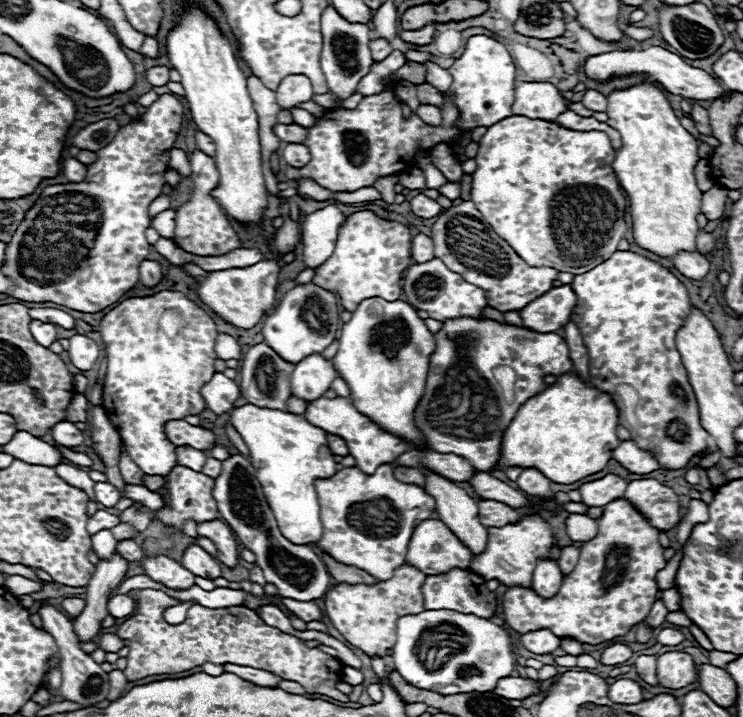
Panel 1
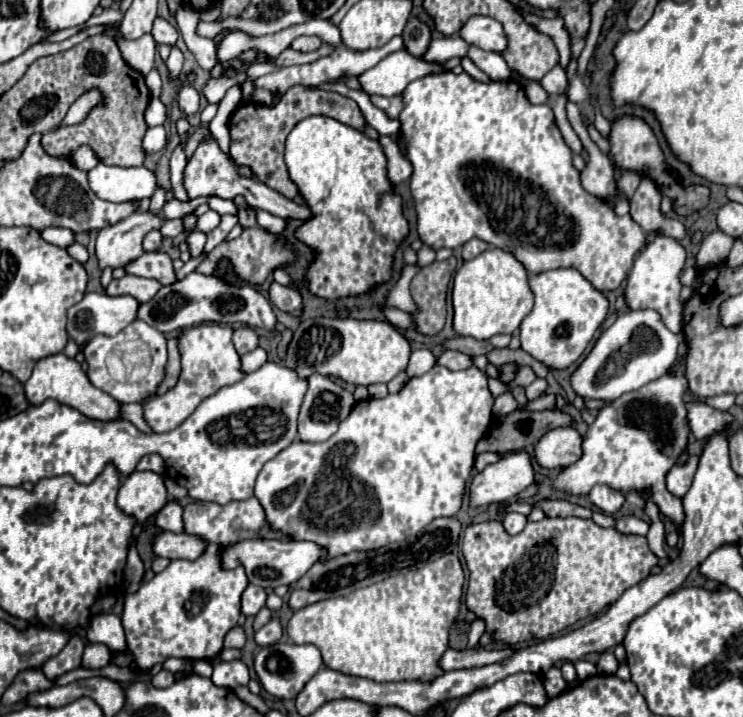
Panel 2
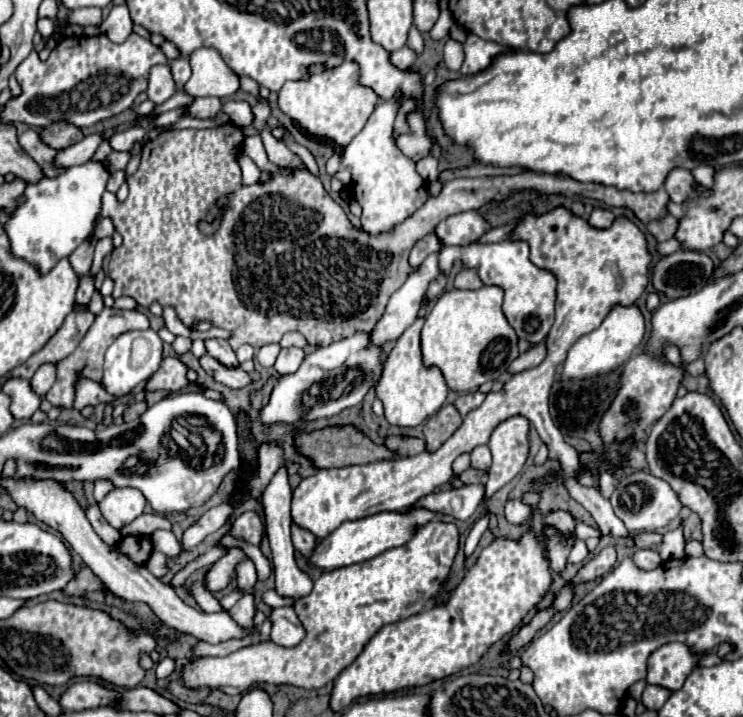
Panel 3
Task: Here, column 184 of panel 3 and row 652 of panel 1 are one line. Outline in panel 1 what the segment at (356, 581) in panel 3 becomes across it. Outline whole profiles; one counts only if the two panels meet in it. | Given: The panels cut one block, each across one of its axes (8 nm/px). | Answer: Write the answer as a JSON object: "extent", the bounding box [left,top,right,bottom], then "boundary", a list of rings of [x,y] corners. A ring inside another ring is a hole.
{"extent":[658,652,696,688],"boundary":[[[666,652],[658,656],[658,684],[664,688],[682,688],[696,680],[696,664],[686,652]]]}

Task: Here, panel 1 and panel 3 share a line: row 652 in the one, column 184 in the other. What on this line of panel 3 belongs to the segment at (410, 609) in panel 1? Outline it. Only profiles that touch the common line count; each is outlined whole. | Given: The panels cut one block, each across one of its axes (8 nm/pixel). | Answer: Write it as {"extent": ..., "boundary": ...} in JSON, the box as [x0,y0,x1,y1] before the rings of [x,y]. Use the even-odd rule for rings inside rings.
{"extent":[146,358,188,392],"boundary":[[[164,358],[160,370],[146,384],[146,390],[148,392],[156,392],[156,390],[180,392],[182,388],[188,386],[186,372],[188,372],[188,368],[178,358]]]}

